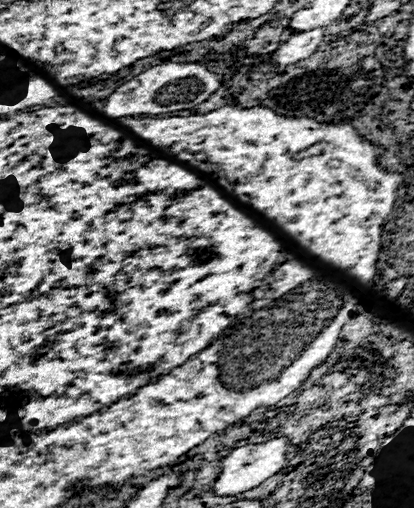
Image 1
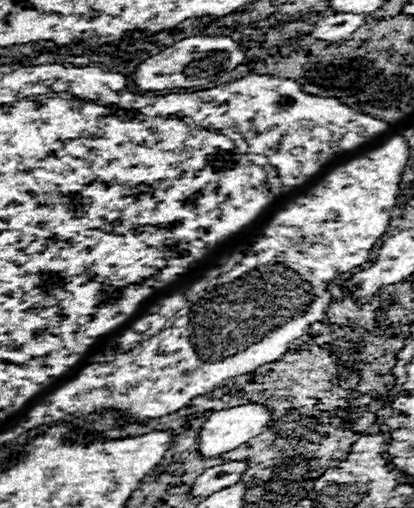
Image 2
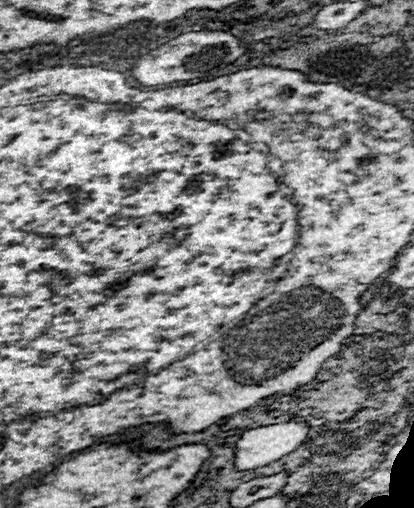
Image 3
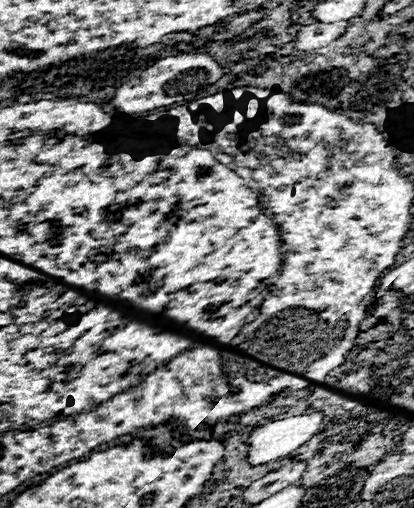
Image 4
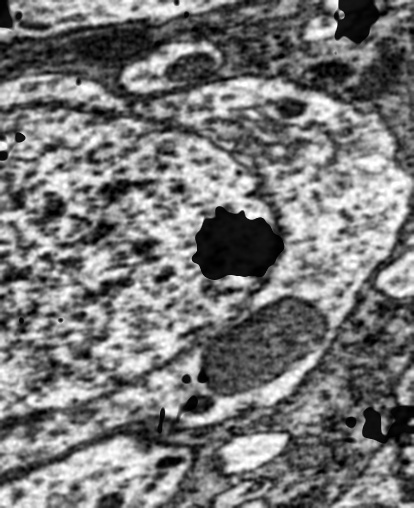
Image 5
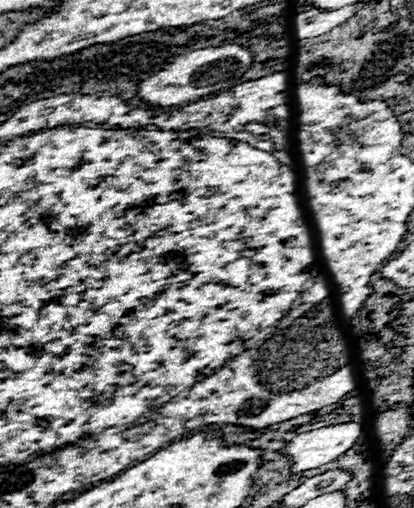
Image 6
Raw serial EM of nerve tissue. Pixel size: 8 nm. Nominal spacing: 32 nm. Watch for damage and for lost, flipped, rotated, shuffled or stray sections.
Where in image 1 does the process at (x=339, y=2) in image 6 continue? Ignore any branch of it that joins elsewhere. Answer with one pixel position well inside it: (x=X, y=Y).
(x=327, y=7)

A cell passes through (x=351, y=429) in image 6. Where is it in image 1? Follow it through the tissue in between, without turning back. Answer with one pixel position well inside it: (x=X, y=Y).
(x=245, y=470)

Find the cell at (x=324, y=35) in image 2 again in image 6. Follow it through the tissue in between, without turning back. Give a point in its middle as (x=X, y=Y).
(x=310, y=24)

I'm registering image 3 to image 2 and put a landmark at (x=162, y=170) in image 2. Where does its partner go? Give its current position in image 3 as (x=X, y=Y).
(x=160, y=161)

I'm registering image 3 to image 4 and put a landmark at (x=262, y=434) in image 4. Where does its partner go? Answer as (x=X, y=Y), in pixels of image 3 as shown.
(x=253, y=436)

